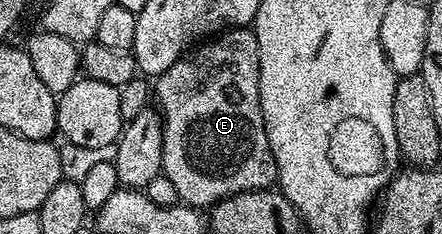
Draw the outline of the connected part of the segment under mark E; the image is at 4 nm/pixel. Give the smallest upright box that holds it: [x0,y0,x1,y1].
[153,28,277,207]

